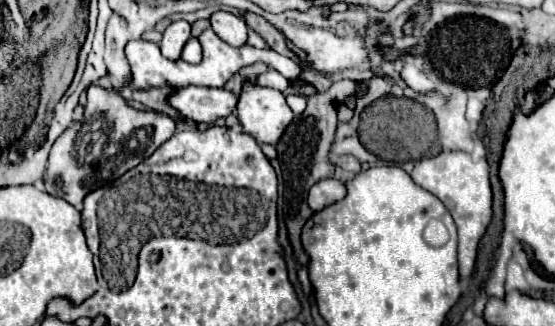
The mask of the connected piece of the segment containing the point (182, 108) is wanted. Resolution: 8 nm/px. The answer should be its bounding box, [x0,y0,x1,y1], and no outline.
[169,86,239,124]

